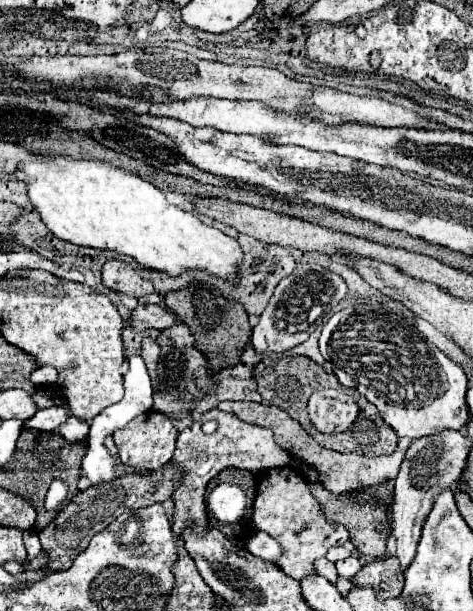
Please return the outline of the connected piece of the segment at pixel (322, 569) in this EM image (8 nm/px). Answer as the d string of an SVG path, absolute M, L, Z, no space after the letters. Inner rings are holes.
M319 558L319 560L315 562L315 570L317 570L317 574L325 576L325 578L331 580L331 582L335 582L335 580L339 578L339 576L337 576L337 570L335 570L335 564L329 562L327 558Z

